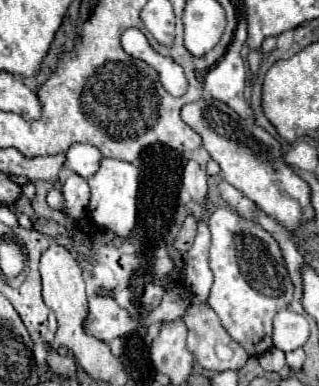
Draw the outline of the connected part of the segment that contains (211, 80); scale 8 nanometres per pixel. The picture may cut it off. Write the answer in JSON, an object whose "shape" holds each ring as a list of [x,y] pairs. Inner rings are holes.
{"shape":[[[246,18],[238,20],[238,28],[234,32],[234,40],[222,60],[214,68],[210,68],[204,76],[204,90],[210,92],[216,100],[228,104],[242,118],[254,120],[254,112],[244,98],[244,62],[240,58],[240,48],[246,42]]]}

